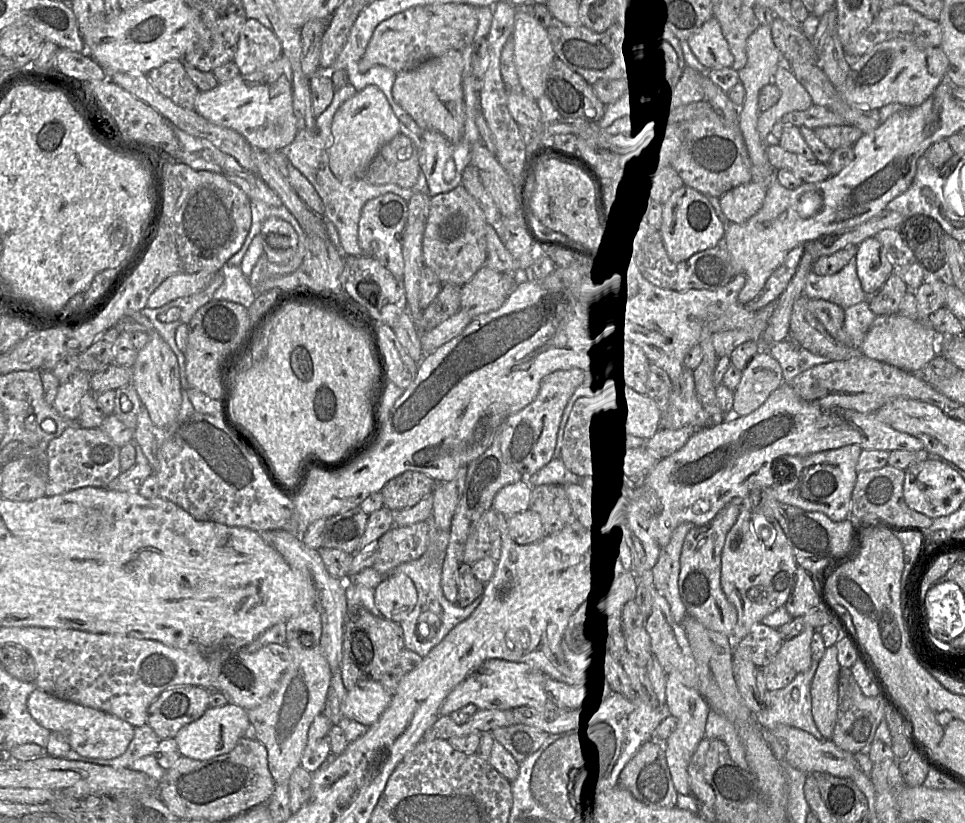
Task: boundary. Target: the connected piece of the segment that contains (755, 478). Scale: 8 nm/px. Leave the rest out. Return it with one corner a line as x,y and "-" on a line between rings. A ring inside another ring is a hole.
784,383
751,414
737,419
725,419
720,424
699,429
681,450
657,462
642,492
641,513
635,513
630,519
633,537
637,539
645,553
644,563
639,567
639,572
652,572
661,550
669,543
674,530
680,524
704,526
734,498
744,497
751,491
761,491
788,480
792,474
791,469
789,468
783,475
776,466
776,460
783,456
808,456
847,445
857,445
862,450
888,452
925,449
920,439
893,429
878,419
875,412
859,413
841,408
823,409
817,404
801,399
789,384

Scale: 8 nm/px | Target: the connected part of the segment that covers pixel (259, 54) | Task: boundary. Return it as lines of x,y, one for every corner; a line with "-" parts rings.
248,19
238,41
234,62
241,75
250,74
274,61
282,55
282,45
271,29
258,20

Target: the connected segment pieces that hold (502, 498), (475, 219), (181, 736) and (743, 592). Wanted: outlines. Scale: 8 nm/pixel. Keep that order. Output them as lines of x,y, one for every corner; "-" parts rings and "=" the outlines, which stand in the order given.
527,479
501,488
493,499
493,507
505,516
512,516
530,507
532,486
=
459,185
430,198
430,211
423,238
423,264
431,268
442,284
462,287
485,264
488,222
477,200
=
227,702
223,706
208,707
200,718
180,729
174,738
181,755
196,760
208,760
230,752
245,737
249,724
248,710
=
740,511
726,535
721,554
721,588
737,610
737,623
732,632
733,644
739,643
769,614
785,605
795,583
797,563
781,528
758,525
764,511

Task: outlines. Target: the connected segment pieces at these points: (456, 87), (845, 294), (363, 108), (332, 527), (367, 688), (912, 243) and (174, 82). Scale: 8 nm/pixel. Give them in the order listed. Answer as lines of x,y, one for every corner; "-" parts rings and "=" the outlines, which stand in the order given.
449,50
413,69
397,73
392,88
393,98
418,126
441,134
451,143
458,143
463,139
466,120
463,69
462,52
=
854,257
833,275
821,276
810,271
805,278
802,293
807,299
826,300
843,310
869,298
862,289
=
369,85
338,108
331,131
330,168
342,183
352,183
362,179
381,147
400,133
400,122
384,93
375,85
=
360,506
327,519
321,549
334,548
353,554
365,532
369,515
=
359,681
348,690
340,706
341,713
349,719
370,726
389,706
392,695
379,681
=
917,214
905,219
898,231
928,275
947,264
944,231
936,220
=
181,59
167,62
149,71
146,77
156,90
176,105
195,110
199,89
188,76
183,61

